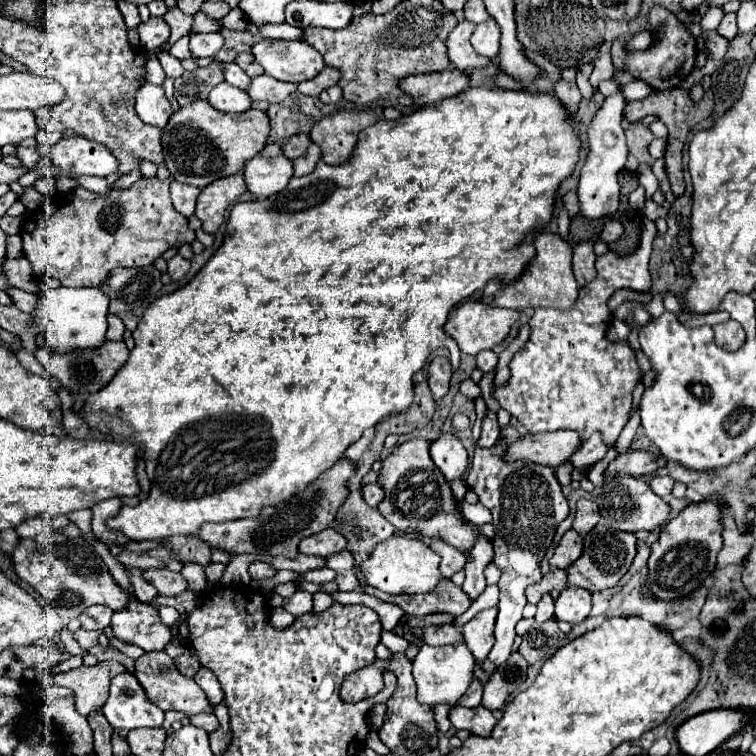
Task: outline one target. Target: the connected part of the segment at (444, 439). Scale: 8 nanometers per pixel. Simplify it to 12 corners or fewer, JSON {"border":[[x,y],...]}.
{"border":[[440,432],[430,456],[448,482],[466,472],[458,434]]}

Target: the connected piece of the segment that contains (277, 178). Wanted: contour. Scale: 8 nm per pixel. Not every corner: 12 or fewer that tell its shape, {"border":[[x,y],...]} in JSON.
{"border":[[256,156],[244,166],[256,198],[282,192],[292,160]]}

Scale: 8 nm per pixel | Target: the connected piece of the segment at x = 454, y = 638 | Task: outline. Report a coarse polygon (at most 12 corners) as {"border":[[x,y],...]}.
{"border":[[450,624],[426,626],[422,638],[430,646],[462,642]]}

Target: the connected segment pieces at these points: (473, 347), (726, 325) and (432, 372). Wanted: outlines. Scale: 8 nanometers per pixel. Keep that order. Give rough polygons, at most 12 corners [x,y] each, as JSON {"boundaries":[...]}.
{"boundaries":[[[460,304],[446,332],[464,354],[500,344],[518,310]],[[738,322],[714,326],[714,340],[724,350],[738,350],[746,334]],[[434,358],[428,366],[428,384],[434,400],[448,392],[450,360]]]}

